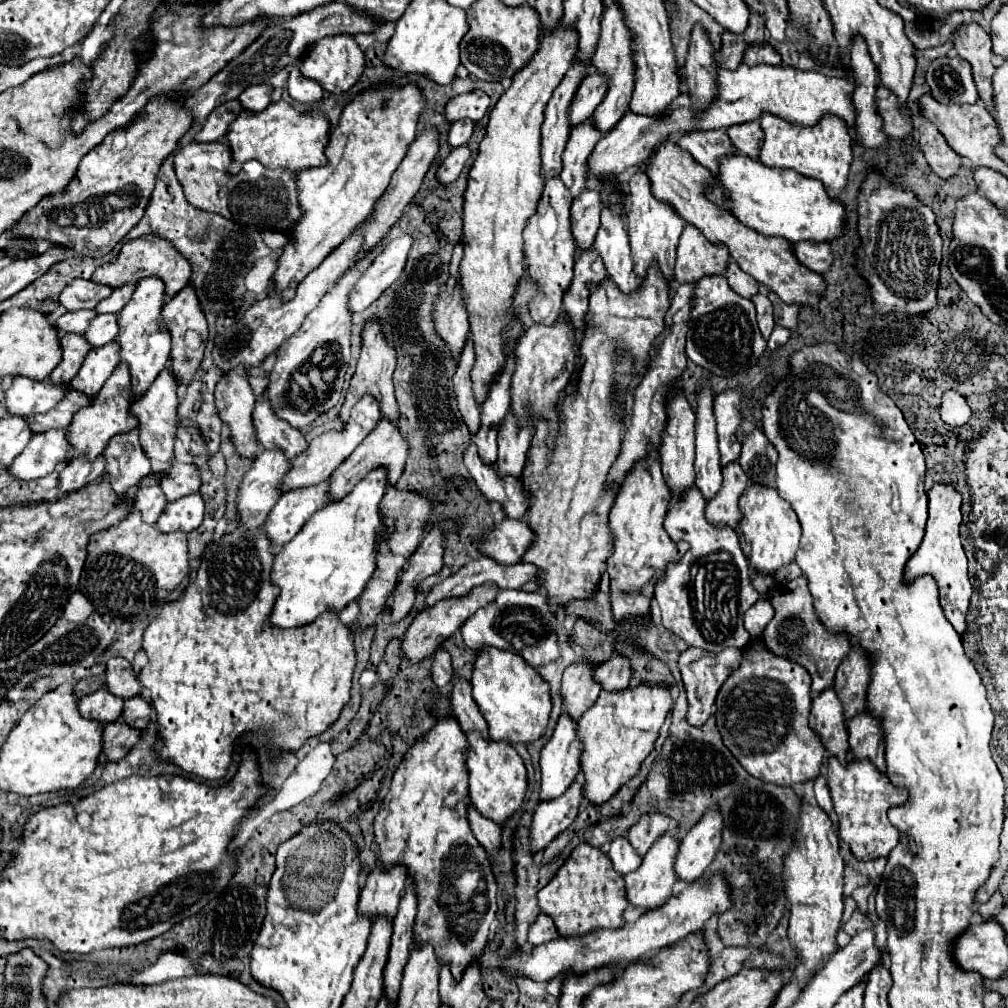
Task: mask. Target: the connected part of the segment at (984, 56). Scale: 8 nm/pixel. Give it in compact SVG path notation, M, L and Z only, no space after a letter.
M975 22L961 26L957 30L955 38L955 50L957 54L967 60L973 68L975 86L979 90L979 100L985 102L987 110L993 114L993 88L991 88L991 76L995 72L995 66L991 62L991 36Z

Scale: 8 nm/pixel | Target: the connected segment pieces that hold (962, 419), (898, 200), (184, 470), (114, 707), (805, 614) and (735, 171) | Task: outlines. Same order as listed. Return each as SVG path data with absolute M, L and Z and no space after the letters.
M947 390L941 400L941 418L951 426L965 426L971 418L971 408L967 404L967 398L959 392Z
M871 174L859 194L859 236L861 248L857 252L857 268L871 284L871 296L877 312L901 312L905 316L927 312L935 306L935 294L939 286L939 262L941 262L941 236L935 224L935 214L921 204L913 192L891 186L885 178Z
M173 462L171 468L167 468L167 474L161 478L159 484L161 484L161 488L163 488L169 502L179 500L187 494L199 492L199 488L201 488L199 468L195 464Z
M101 688L93 694L87 694L79 702L79 712L85 718L99 720L99 722L117 722L123 714L123 698L113 696L107 688Z
M799 576L791 582L787 582L785 586L779 586L773 592L773 596L769 598L769 602L775 608L775 616L765 626L765 632L763 632L765 646L777 656L793 660L795 664L801 664L813 678L813 686L811 686L813 694L823 692L825 688L829 688L829 684L833 684L835 670L849 652L849 646L851 646L849 634L829 632L821 624L821 620L813 608L813 596L809 592L805 576Z
M735 154L729 158L721 160L721 168L717 174L719 186L709 190L707 196L709 200L713 200L715 204L723 204L723 200L729 200L729 210L749 228L761 232L763 236L777 236L777 238L785 238L789 240L795 250L795 256L799 258L799 262L807 268L813 268L813 272L823 274L825 268L829 268L829 264L833 264L833 252L829 248L829 244L819 244L819 242L829 242L835 240L839 236L843 236L845 232L845 206L841 200L831 198L825 192L825 186L819 180L813 178L805 178L795 170L783 170L783 168L769 168L763 166L757 160L751 160L745 154Z

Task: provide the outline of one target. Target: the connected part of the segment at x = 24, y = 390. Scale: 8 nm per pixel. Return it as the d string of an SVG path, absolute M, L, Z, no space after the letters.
M17 376L13 386L5 392L5 402L9 414L31 416L37 412L47 412L69 392L69 384L53 384L51 380L29 380Z

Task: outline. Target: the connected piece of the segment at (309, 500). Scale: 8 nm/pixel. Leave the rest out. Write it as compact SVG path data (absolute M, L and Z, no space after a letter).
M329 480L317 484L317 488L297 488L297 492L285 492L269 512L265 524L273 552L279 552L317 510L329 504L329 500Z

